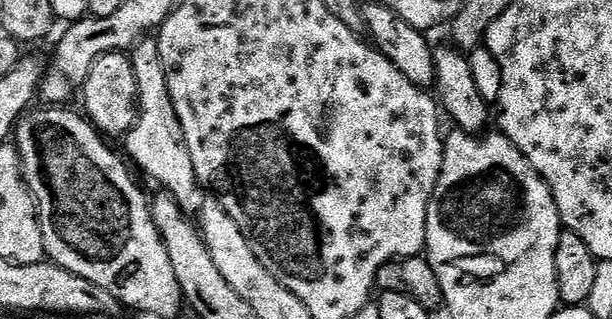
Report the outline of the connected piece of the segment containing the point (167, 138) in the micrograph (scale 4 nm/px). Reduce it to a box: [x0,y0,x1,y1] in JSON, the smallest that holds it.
[123,36,202,215]

